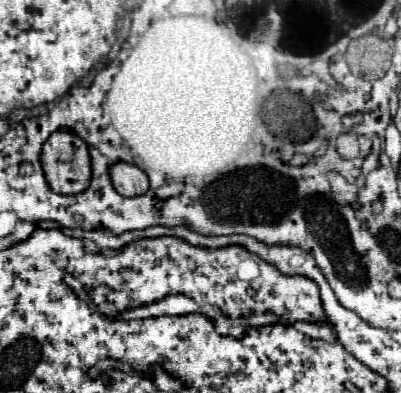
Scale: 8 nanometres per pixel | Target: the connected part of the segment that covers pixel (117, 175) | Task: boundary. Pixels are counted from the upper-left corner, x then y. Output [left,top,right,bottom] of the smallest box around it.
[109,161,149,197]

